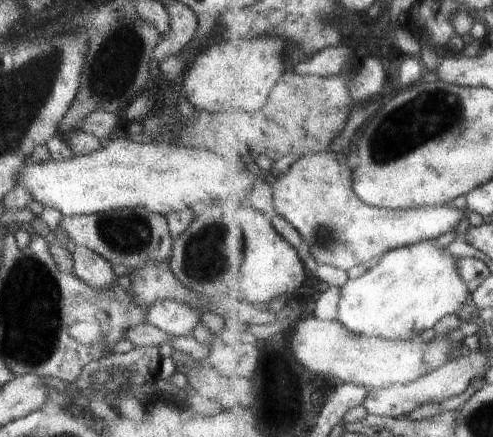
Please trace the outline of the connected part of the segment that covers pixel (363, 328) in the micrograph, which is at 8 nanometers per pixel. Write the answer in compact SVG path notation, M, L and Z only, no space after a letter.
M420 242L415 246L400 247L388 254L384 254L383 261L342 289L340 295L340 315L338 321L356 335L362 337L382 337L384 339L415 339L420 337L426 329L433 329L434 325L448 315L459 315L465 306L474 304L473 292L460 273L462 257L454 256L446 251L447 247L438 247L432 243Z

